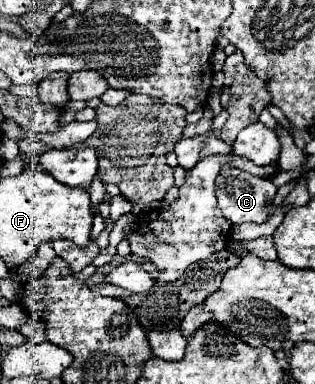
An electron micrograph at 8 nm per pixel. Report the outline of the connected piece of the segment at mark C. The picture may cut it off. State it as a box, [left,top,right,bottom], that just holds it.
[216,167,276,225]

